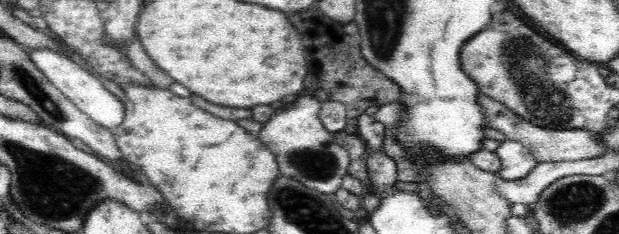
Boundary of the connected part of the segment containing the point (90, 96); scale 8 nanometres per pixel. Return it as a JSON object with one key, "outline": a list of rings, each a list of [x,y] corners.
{"outline":[[[32,50],[31,61],[37,68],[51,81],[51,83],[60,90],[67,99],[71,100],[79,111],[89,116],[99,127],[109,131],[117,129],[125,117],[125,105],[117,96],[114,96],[103,86],[94,75],[74,63],[66,56],[51,52],[50,50]]]}

